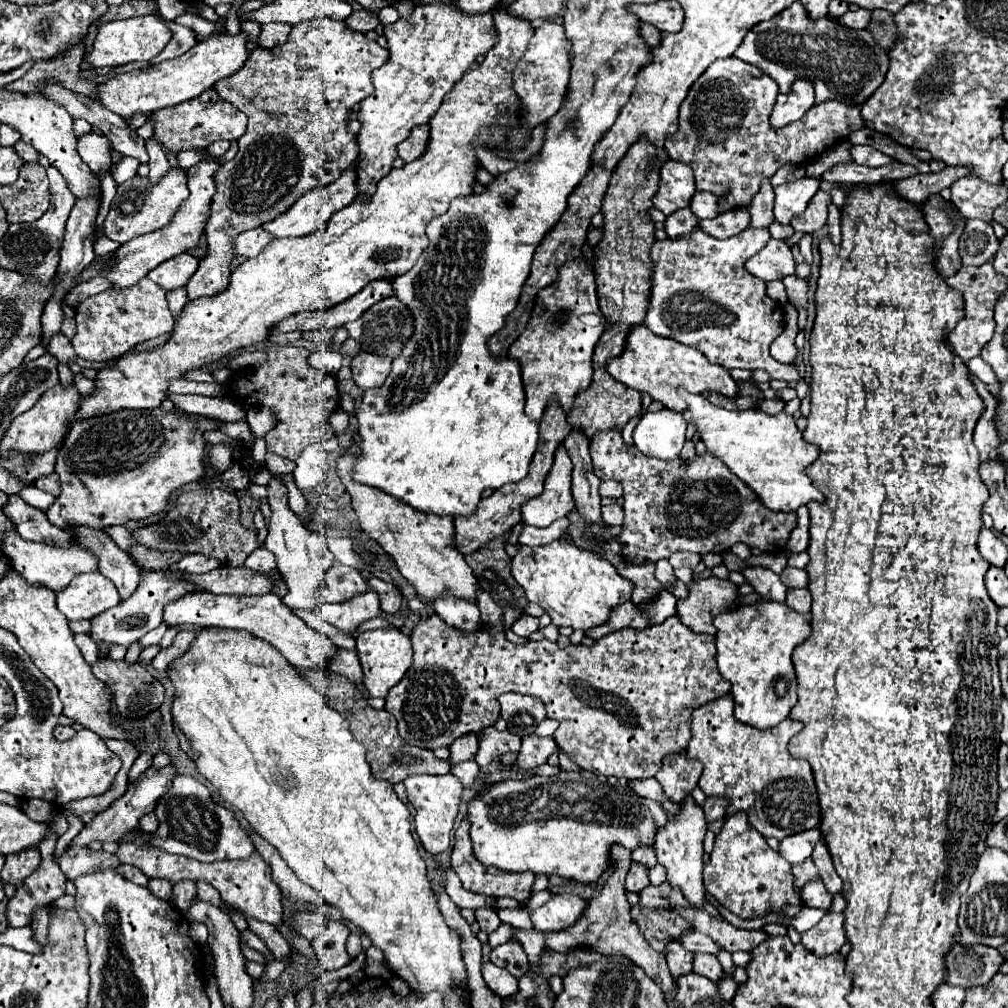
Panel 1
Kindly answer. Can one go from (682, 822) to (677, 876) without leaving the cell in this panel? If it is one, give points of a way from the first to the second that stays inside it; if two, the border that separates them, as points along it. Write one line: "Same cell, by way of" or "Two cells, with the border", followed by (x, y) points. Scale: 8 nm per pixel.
Same cell, by way of (691, 856)

